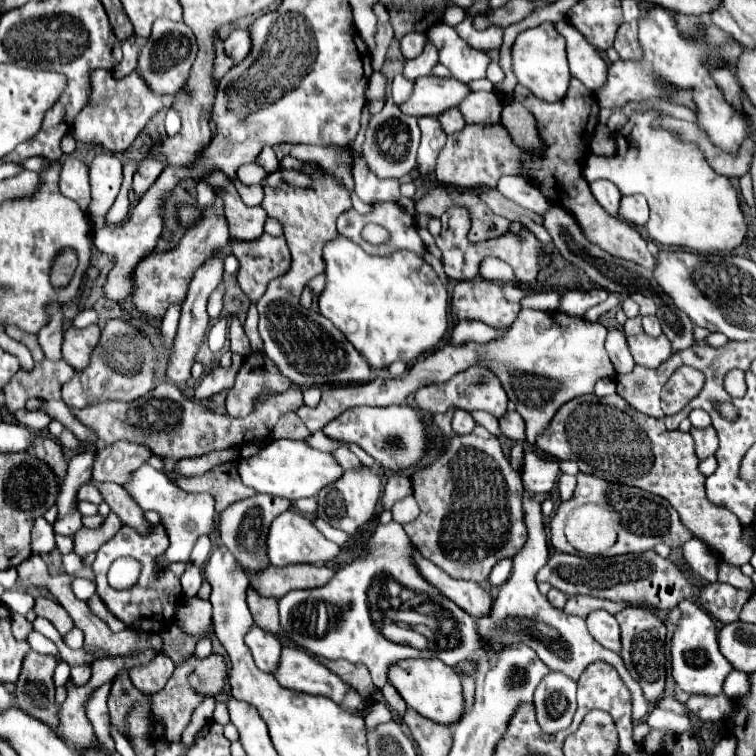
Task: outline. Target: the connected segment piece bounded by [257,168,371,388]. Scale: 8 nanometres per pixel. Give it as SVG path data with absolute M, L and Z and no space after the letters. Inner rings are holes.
M299 168L275 170L263 180L265 198L261 206L267 214L283 226L291 250L291 268L269 282L269 288L257 302L259 310L259 334L265 344L265 356L271 358L283 376L289 376L297 386L313 386L315 382L367 382L371 378L371 368L355 352L355 348L343 340L331 340L331 322L319 316L315 310L303 310L299 306L299 296L313 276L323 272L321 250L323 244L337 236L335 220L341 212L351 208L349 190L339 186L331 176L313 176ZM299 330L299 332L293 332Z

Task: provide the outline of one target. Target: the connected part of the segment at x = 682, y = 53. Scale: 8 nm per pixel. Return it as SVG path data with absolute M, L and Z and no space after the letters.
M653 6L647 10L647 18L643 16L639 22L639 42L643 46L643 58L641 60L617 60L611 64L607 72L607 84L595 92L595 98L601 108L605 110L621 110L627 102L647 100L647 98L663 98L661 84L675 84L679 88L693 88L693 100L699 108L699 126L709 134L709 138L727 152L737 152L739 144L747 138L747 124L745 118L735 112L723 98L717 84L709 78L707 68L715 64L715 58L729 60L731 66L735 64L741 46L733 42L733 38L713 24L705 26L701 32L703 40L685 40L681 38L673 16L661 8Z

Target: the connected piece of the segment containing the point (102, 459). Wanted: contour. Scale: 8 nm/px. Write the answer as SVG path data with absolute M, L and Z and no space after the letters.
M119 440L103 450L97 450L97 460L93 466L93 478L99 482L125 484L127 476L147 462L153 452L143 444L131 444Z

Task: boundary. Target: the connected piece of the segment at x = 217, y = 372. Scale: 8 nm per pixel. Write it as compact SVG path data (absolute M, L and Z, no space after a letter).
M235 354L233 358L233 364L229 368L223 368L223 366L215 366L209 374L205 374L205 378L199 382L197 390L195 390L195 398L197 400L203 400L203 398L211 398L213 394L217 392L223 392L223 390L229 390L233 386L233 380L235 380L235 374L241 366L241 356Z

